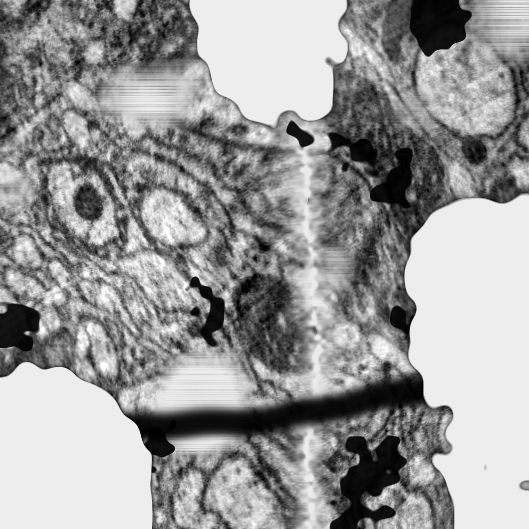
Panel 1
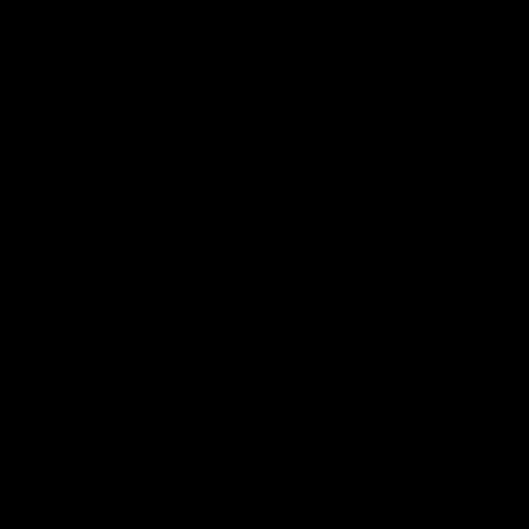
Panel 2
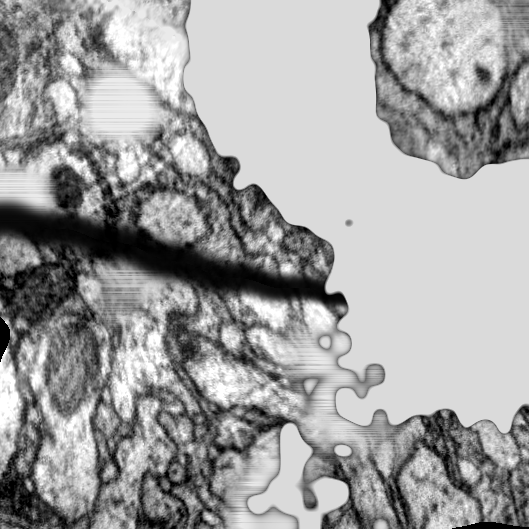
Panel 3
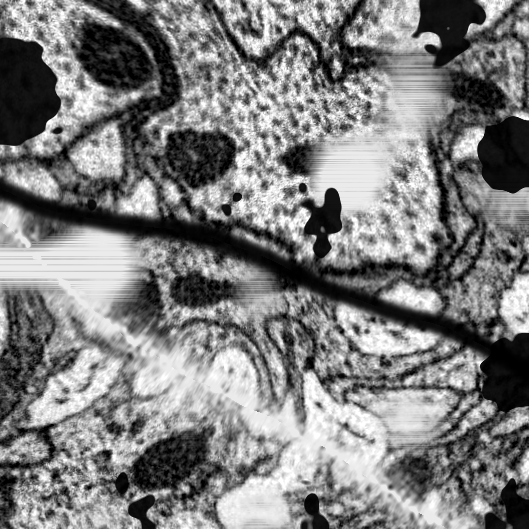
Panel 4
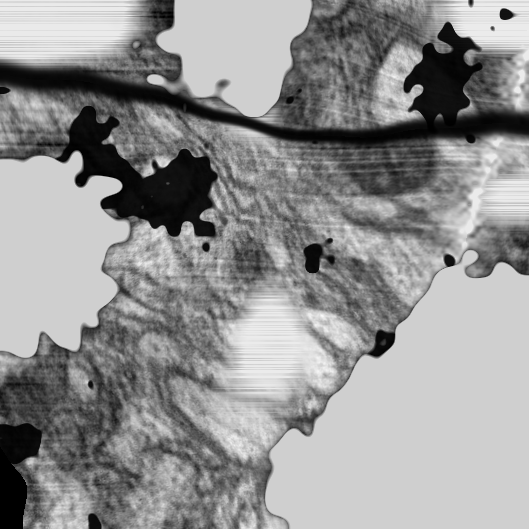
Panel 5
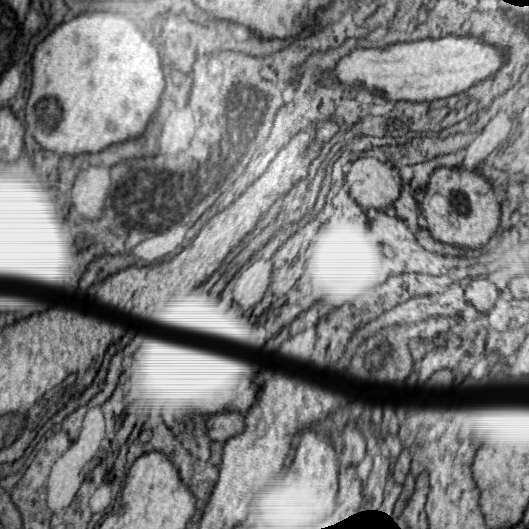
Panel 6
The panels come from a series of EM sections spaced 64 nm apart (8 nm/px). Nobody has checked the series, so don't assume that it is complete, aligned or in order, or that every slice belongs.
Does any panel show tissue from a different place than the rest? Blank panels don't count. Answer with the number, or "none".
4

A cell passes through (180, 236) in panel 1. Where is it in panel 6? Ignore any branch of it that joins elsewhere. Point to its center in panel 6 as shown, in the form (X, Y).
(369, 181)

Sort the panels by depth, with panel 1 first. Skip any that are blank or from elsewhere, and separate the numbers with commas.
1, 3, 5, 6

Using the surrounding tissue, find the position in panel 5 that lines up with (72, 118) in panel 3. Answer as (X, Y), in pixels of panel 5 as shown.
(54, 116)

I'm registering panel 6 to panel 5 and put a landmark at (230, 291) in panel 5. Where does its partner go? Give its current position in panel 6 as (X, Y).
(296, 300)

